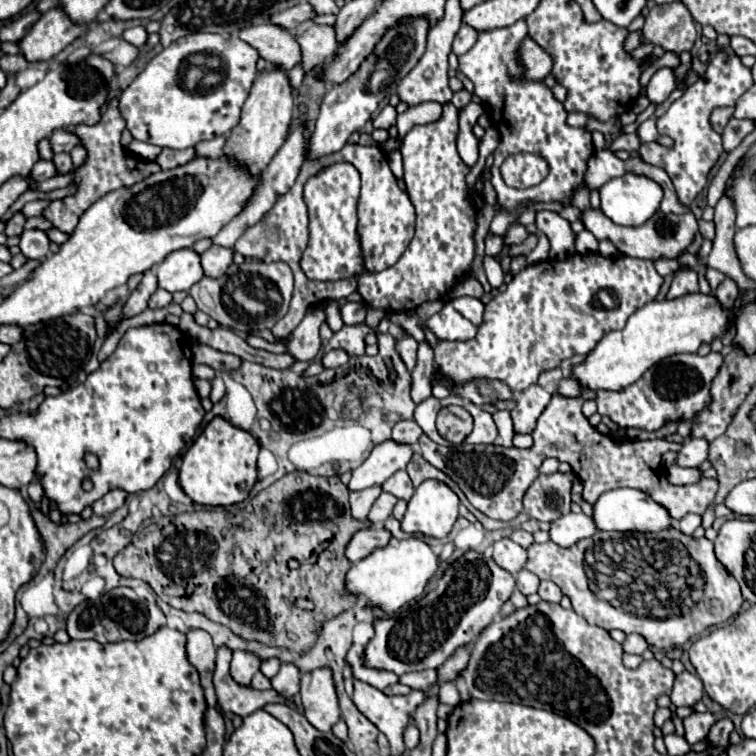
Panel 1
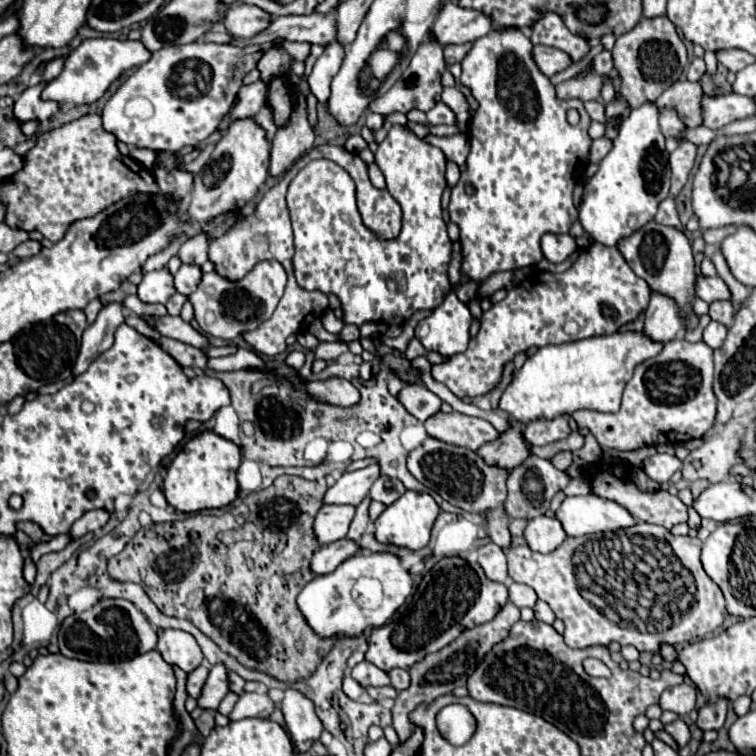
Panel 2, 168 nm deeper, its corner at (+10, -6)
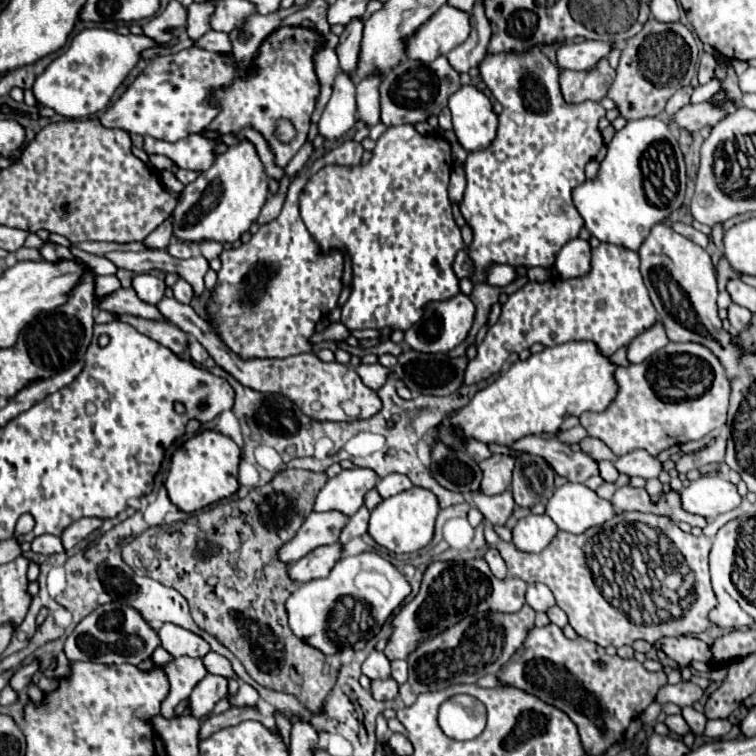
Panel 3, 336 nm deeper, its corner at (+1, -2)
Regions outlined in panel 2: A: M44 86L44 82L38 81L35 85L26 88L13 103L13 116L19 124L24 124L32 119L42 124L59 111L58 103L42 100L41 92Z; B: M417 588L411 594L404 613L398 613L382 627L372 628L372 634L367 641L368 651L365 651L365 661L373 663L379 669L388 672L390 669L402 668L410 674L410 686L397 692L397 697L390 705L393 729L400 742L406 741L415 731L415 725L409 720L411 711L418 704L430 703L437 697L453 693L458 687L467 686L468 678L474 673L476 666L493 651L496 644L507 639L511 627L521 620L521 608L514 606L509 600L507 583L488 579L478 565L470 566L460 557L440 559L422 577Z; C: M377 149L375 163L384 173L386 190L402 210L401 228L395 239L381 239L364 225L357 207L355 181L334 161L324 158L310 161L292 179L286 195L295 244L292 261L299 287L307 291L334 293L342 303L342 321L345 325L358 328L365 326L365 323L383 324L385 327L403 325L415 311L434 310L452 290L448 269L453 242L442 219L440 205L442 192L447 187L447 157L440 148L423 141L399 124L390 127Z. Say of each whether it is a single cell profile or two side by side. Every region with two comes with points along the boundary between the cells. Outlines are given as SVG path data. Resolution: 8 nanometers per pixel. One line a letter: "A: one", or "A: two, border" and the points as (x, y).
A: one
B: two, border (508, 599), (491, 619), (470, 624), (450, 642), (438, 650), (429, 652), (406, 669)
C: one

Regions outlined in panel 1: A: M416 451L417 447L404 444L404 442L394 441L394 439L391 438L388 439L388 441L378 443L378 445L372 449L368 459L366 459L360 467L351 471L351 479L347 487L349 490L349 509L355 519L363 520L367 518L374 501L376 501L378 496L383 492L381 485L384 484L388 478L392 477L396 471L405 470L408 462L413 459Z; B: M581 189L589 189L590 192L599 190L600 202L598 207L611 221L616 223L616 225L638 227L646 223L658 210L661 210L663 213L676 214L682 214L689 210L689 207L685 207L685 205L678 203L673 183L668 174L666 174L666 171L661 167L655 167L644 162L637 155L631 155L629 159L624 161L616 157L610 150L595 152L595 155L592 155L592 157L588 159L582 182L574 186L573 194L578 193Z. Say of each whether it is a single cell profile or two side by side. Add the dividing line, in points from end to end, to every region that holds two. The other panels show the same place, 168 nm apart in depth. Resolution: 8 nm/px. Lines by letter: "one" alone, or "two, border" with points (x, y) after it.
A: two, border (380, 486), (374, 484), (359, 490), (349, 490)
B: two, border (598, 189), (610, 178), (627, 173), (651, 177), (662, 190), (659, 209)

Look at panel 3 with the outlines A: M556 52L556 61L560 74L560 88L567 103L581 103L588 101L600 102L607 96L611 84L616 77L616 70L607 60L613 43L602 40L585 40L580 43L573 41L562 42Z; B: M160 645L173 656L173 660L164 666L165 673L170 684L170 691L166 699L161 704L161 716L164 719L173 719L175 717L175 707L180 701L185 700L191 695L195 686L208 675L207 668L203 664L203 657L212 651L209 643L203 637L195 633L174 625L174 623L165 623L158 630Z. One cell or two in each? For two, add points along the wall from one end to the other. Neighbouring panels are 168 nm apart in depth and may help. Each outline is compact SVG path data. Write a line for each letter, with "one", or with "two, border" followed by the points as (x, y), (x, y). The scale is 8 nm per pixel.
A: two, border (606, 58), (601, 58), (589, 69), (561, 70)
B: two, border (174, 658), (184, 655), (201, 658)

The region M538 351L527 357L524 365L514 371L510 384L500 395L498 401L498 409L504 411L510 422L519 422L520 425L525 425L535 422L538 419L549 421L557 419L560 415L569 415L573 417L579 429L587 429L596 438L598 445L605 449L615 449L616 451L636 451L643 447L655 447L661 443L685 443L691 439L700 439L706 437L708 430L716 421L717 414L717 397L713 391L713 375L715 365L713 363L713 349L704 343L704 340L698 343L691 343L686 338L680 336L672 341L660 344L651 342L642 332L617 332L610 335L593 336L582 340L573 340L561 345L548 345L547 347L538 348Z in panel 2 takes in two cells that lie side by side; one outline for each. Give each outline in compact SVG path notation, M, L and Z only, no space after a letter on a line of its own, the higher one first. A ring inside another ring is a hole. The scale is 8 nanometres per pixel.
M628 331L538 348L514 371L510 384L500 395L498 409L506 413L510 422L520 425L538 419L549 421L560 415L571 417L579 410L617 412L636 366L658 355L662 346L651 342L642 332Z
M680 336L663 344L662 351L659 351L658 355L636 366L633 376L626 383L617 412L579 410L571 417L574 418L579 429L590 431L602 450L636 451L643 447L655 447L661 443L685 443L691 439L700 439L708 435L708 430L716 421L717 397L713 391L714 372L713 349L706 345L704 340L691 343Z

